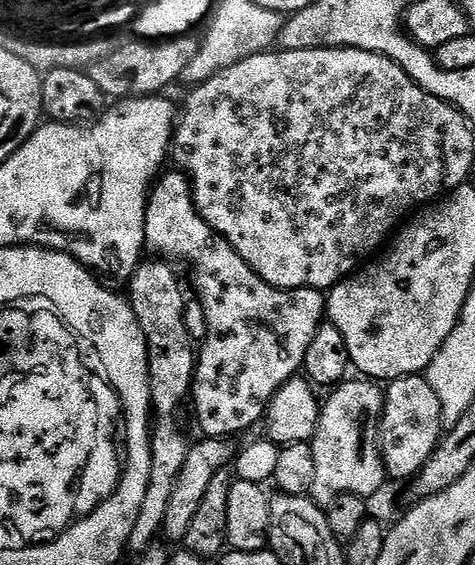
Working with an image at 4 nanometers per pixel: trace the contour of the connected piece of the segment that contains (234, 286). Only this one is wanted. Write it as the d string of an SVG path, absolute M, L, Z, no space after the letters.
M173 169L170 175L162 174L154 183L152 191L149 192L149 204L145 214L145 241L152 250L154 247L161 254L158 256L169 261L176 261L178 264L186 263L193 270L193 287L197 290L197 299L201 302L202 309L205 310L205 348L200 348L199 351L197 374L193 376L193 394L191 396L192 406L197 406L197 423L201 426L202 431L200 434L211 439L225 439L233 437L229 435L237 435L240 431L255 426L256 423L258 426L264 420L265 412L277 390L304 368L305 361L309 358L309 351L317 339L317 332L320 331L321 324L327 319L326 296L320 291L306 287L294 291L283 291L281 288L273 287L267 281L263 281L263 277L256 275L251 269L251 265L247 265L247 261L243 261L243 257L239 257L236 249L197 212L197 200L193 198L192 186L188 178L177 169Z

